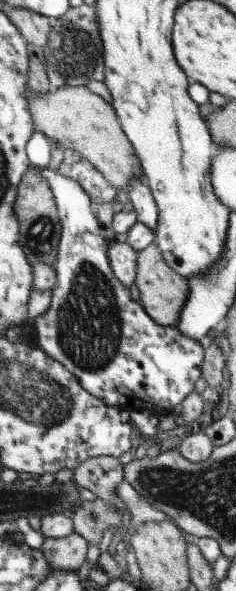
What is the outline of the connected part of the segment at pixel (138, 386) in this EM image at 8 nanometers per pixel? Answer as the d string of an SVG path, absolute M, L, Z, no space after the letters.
M31 165L30 168L37 169L38 173L42 174L49 182L50 189L54 193L55 203L58 205L58 216L61 220L61 225L63 225L58 259L57 262L55 262L57 269L57 284L55 284L52 289L52 306L43 315L35 318L37 341L41 343L41 349L45 350L45 353L49 353L51 357L59 359L59 361L65 363L65 367L73 373L73 376L79 379L81 385L85 386L85 389L91 391L93 395L105 399L107 405L120 406L131 411L152 411L157 410L157 408L163 408L166 411L172 412L179 409L189 394L194 392L195 384L197 384L197 380L202 377L204 372L205 342L199 342L199 340L195 340L195 338L187 338L185 334L181 334L181 330L179 330L178 327L161 326L148 314L147 311L145 311L145 308L140 301L133 301L131 299L129 288L125 288L125 284L123 284L123 282L117 278L117 274L113 272L113 266L108 256L108 250L112 243L105 242L105 238L101 236L101 234L103 234L103 228L93 213L92 199L89 197L89 193L85 192L81 187L79 182L68 178L68 176L58 174L54 166L49 169L41 169L40 167Z

